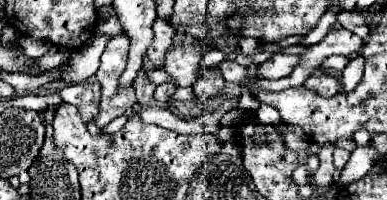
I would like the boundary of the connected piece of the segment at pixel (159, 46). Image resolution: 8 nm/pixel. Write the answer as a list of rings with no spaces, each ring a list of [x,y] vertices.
[[[156,18],[156,22],[152,24],[152,30],[154,30],[154,38],[152,38],[150,48],[146,50],[146,56],[156,68],[160,68],[164,66],[164,54],[172,48],[172,40],[176,32],[174,28],[170,28],[166,20],[160,20],[160,18]]]

